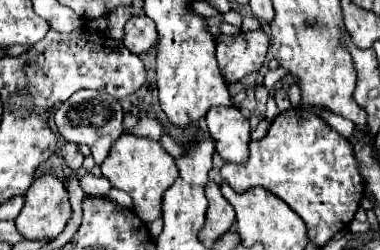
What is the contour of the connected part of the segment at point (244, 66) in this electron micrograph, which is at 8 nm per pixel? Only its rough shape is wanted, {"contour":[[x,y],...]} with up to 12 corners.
{"contour":[[264,30],[220,36],[216,58],[228,82],[260,70]]}

